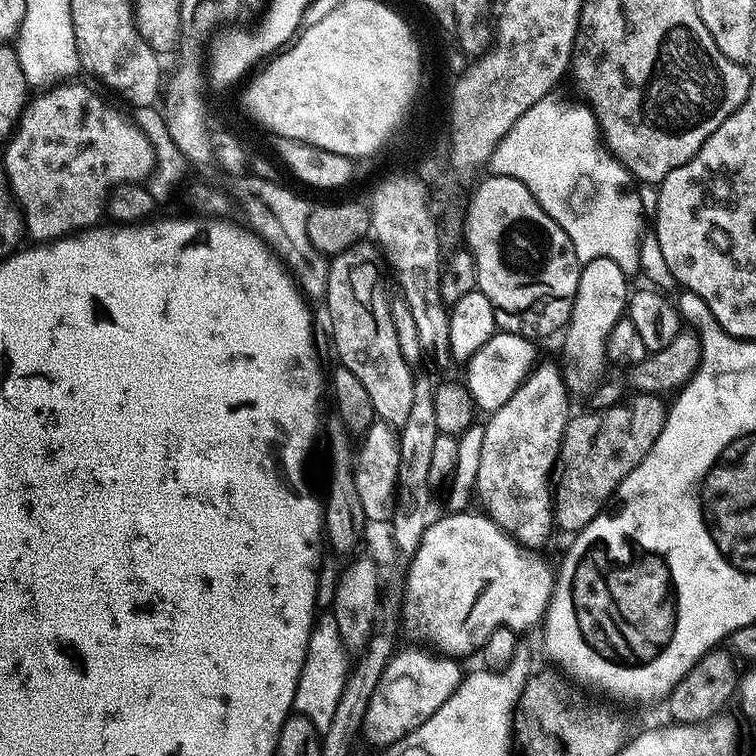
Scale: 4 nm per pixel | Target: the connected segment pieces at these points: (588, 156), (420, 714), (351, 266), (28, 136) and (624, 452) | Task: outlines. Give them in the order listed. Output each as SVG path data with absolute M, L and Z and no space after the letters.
M552 94L544 96L514 122L509 132L501 138L493 150L490 159L491 171L497 176L518 178L518 182L522 182L522 186L526 186L526 190L530 190L530 194L534 194L534 198L540 203L542 210L546 210L546 214L550 214L550 218L554 218L554 222L558 222L558 226L562 226L562 230L566 230L566 234L574 246L574 254L580 259L581 265L589 264L594 258L610 258L610 262L618 262L618 266L625 274L633 274L632 272L636 272L640 268L640 235L644 232L644 204L640 201L639 194L636 193L635 186L637 187L637 185L634 183L634 177L602 147L600 127L596 125L596 116L591 108L578 102L576 105L566 104L562 100L555 100L555 98L556 96Z
M418 646L412 647L416 648L397 651L387 661L366 706L362 736L370 743L377 744L380 750L399 744L403 736L410 735L418 726L422 726L426 718L430 718L430 714L434 714L438 706L450 698L450 694L454 694L462 679L462 671L456 665L459 663L453 657L431 654Z
M361 242L351 244L349 248L331 257L328 265L328 281L323 303L328 304L328 324L332 327L332 344L336 347L339 367L350 370L366 394L370 394L370 402L374 402L377 417L383 423L401 426L408 420L410 408L414 402L417 389L413 369L402 358L402 350L398 350L398 334L394 330L392 317L393 301L388 300L388 292L384 289L384 272L382 266L382 252L375 243Z
M66 82L61 86L41 91L39 95L37 95L40 97L38 97L37 100L35 97L35 99L25 107L24 115L20 117L20 123L16 126L6 144L8 149L4 152L2 171L8 175L8 186L11 188L13 197L22 213L27 235L32 235L34 238L33 241L36 242L62 240L65 236L83 232L85 228L99 225L106 212L106 199L109 192L120 184L147 181L148 177L152 175L153 168L156 167L156 156L153 154L152 144L149 143L144 132L141 131L135 123L130 124L122 113L115 112L108 104L103 104L86 85L76 83L77 82Z
M632 394L619 404L609 403L601 412L588 412L585 416L573 415L569 419L564 437L560 443L558 476L560 484L554 488L554 524L567 534L575 534L584 529L599 512L605 511L606 505L615 497L616 488L650 454L650 446L662 434L666 415L666 404L656 394Z

